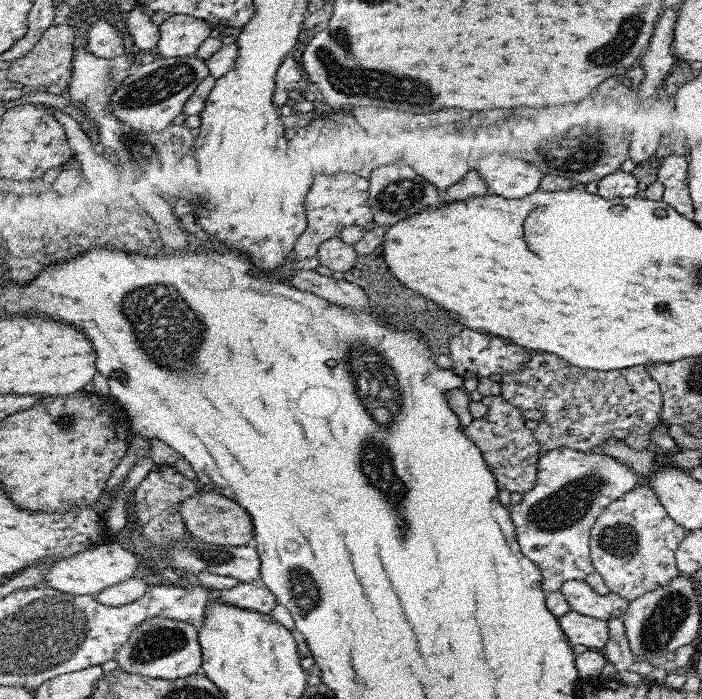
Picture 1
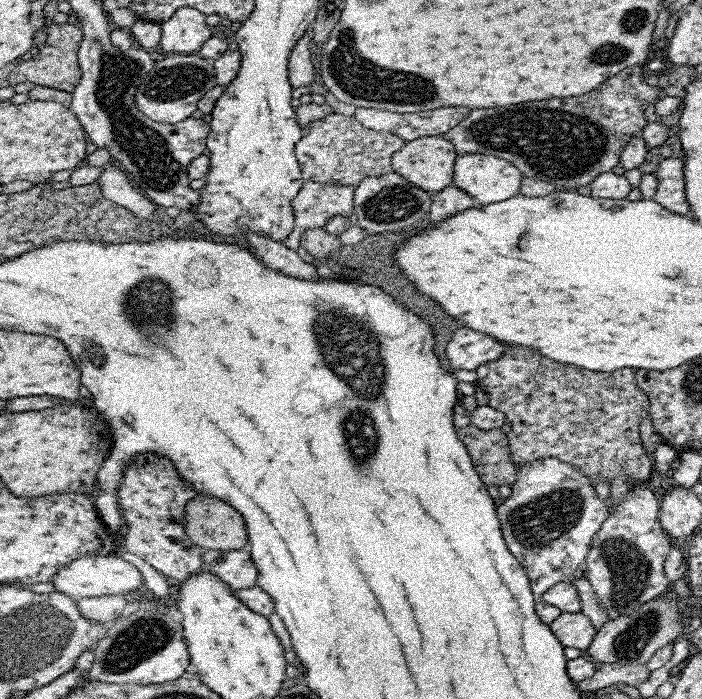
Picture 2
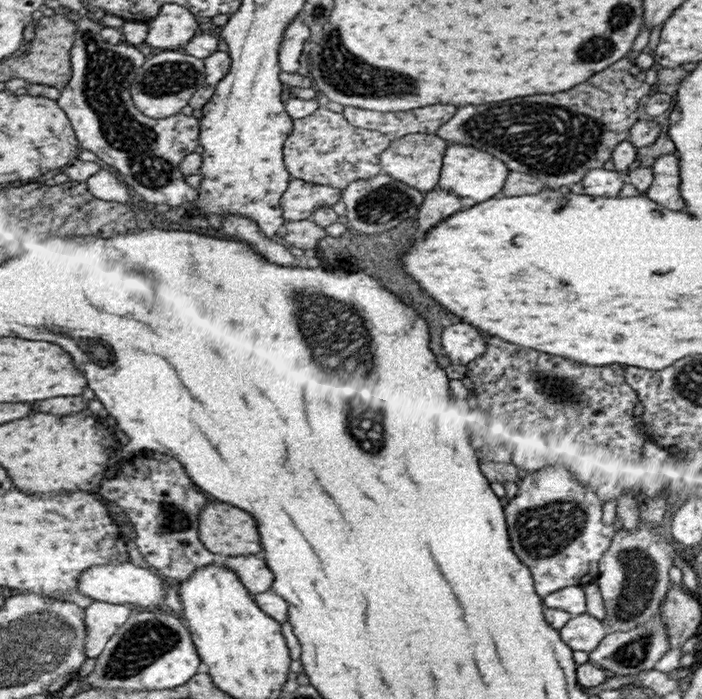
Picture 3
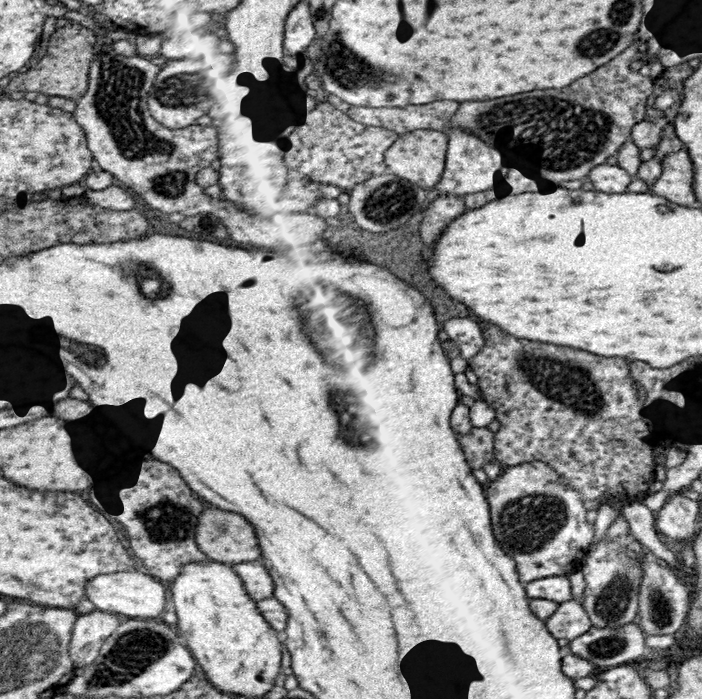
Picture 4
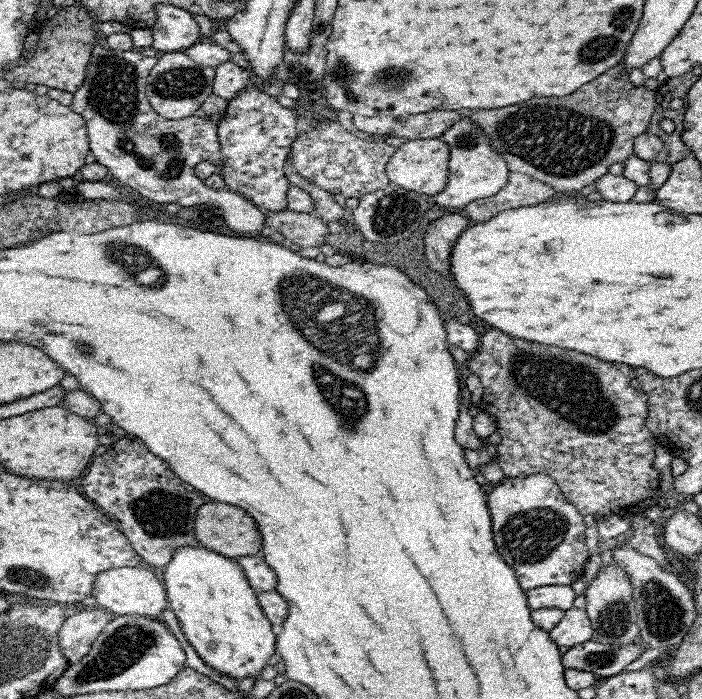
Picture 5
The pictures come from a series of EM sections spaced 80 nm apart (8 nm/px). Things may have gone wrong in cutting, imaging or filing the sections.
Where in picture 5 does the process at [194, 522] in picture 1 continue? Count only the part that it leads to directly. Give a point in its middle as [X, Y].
[230, 531]

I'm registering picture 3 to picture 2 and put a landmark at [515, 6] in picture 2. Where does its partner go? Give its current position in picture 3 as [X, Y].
[505, 3]

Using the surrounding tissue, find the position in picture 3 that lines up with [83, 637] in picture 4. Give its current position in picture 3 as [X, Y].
[89, 632]

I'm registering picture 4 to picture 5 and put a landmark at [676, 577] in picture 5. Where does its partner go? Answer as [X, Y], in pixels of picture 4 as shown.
[672, 569]

